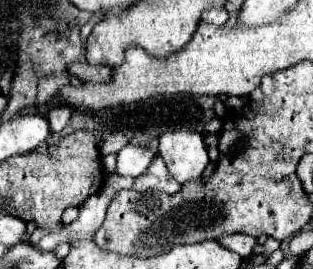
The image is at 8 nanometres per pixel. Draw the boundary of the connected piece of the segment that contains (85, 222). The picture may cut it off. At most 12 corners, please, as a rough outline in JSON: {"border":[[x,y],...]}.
{"border":[[104,188],[80,206],[80,216],[64,224],[70,244],[92,240],[104,222],[116,190]]}

